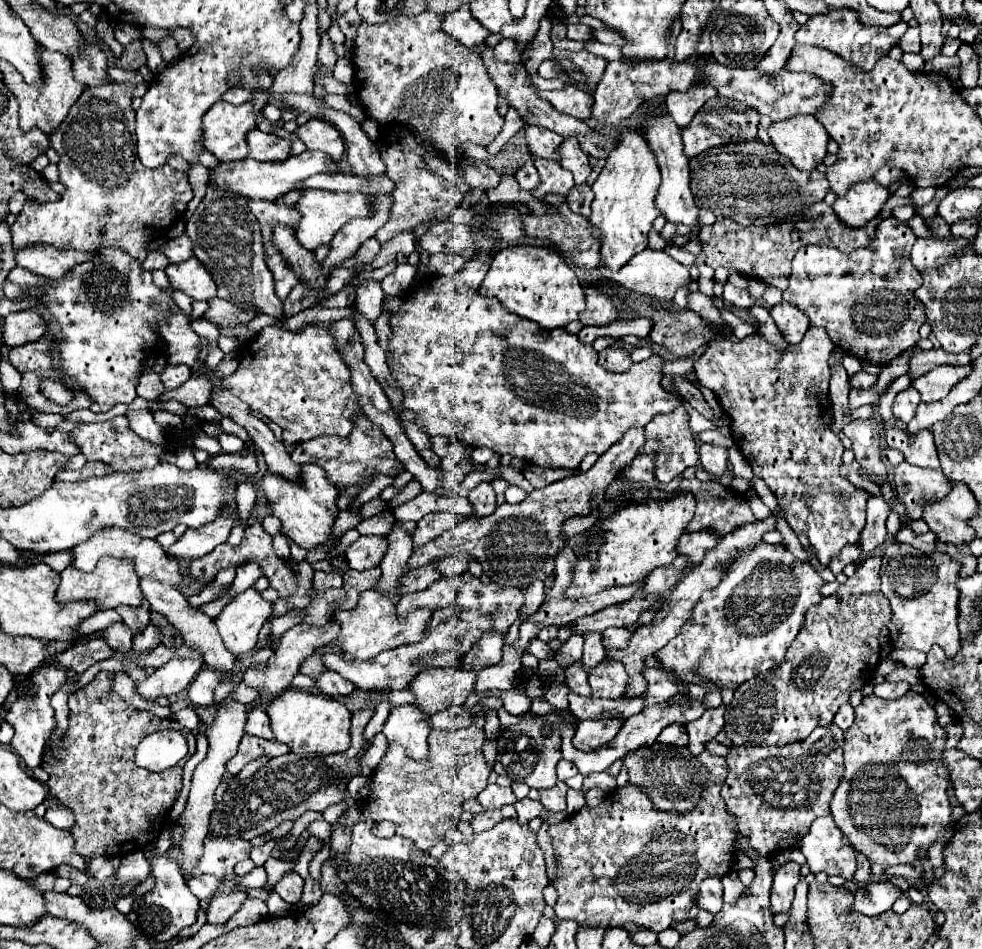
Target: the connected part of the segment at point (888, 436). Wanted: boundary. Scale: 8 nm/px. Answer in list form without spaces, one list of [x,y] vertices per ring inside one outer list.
[[[885,419],[881,421],[881,425],[883,425],[885,443],[901,451],[907,463],[917,467],[931,467],[931,469],[937,469],[941,465],[931,431],[919,431],[919,435],[911,435],[909,431],[895,429]]]

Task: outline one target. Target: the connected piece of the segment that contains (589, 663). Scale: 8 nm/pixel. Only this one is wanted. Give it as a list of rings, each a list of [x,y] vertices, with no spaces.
[[[589,633],[585,635],[585,649],[583,649],[583,671],[591,671],[591,667],[599,665],[599,661],[603,661],[605,657],[605,647],[601,643],[601,635],[599,633]]]

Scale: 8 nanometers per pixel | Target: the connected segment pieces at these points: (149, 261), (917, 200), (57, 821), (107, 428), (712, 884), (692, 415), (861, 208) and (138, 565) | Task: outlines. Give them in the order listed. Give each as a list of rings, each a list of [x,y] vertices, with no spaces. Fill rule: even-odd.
[[[157,249],[147,254],[145,261],[143,262],[143,268],[147,271],[153,271],[153,269],[165,269],[169,265],[169,259]]]
[[[913,189],[913,193],[909,197],[911,197],[913,207],[919,209],[919,207],[927,205],[933,199],[933,195],[935,195],[935,189]]]
[[[53,803],[47,813],[45,813],[45,819],[57,827],[57,829],[65,829],[65,831],[71,831],[73,827],[73,811],[69,811],[69,807],[63,807],[61,803]]]
[[[125,415],[103,423],[79,425],[69,435],[71,435],[71,441],[79,447],[79,451],[87,457],[87,461],[103,461],[111,465],[115,471],[141,471],[145,467],[153,467],[155,463],[159,463],[159,455],[163,455],[161,447],[151,445],[145,439],[139,439],[139,435],[131,431]]]
[[[711,877],[711,879],[705,879],[699,887],[699,893],[701,895],[695,895],[695,905],[703,911],[709,911],[711,915],[719,913],[721,907],[723,907],[723,899],[721,899],[721,893],[723,893],[723,885],[721,885],[721,879],[717,877]]]
[[[688,402],[684,403],[683,406],[689,414],[689,426],[695,435],[707,429],[717,429],[716,425],[700,415]]]
[[[875,181],[855,183],[847,189],[843,197],[837,197],[833,209],[843,225],[861,227],[877,217],[889,195],[889,189],[877,185]]]
[[[117,527],[97,531],[89,541],[81,543],[79,547],[73,547],[69,553],[75,557],[73,567],[79,567],[81,571],[91,571],[101,557],[115,557],[115,559],[129,557],[135,561],[135,571],[139,577],[159,579],[159,583],[167,583],[169,587],[175,587],[175,589],[185,585],[185,575],[181,571],[179,559],[171,559],[171,555],[165,553],[165,549],[157,543],[157,539],[143,539],[139,535],[131,535],[129,531],[123,531]]]

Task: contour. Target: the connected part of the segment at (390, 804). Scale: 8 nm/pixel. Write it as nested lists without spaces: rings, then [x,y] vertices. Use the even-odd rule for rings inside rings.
[[[469,725],[465,729],[433,729],[429,733],[429,757],[427,763],[415,763],[407,759],[403,747],[397,743],[387,745],[387,751],[371,775],[371,787],[365,801],[365,809],[373,821],[395,823],[395,833],[407,837],[417,849],[427,851],[441,841],[447,831],[459,825],[461,805],[467,799],[475,799],[491,773],[483,757],[485,731]]]

